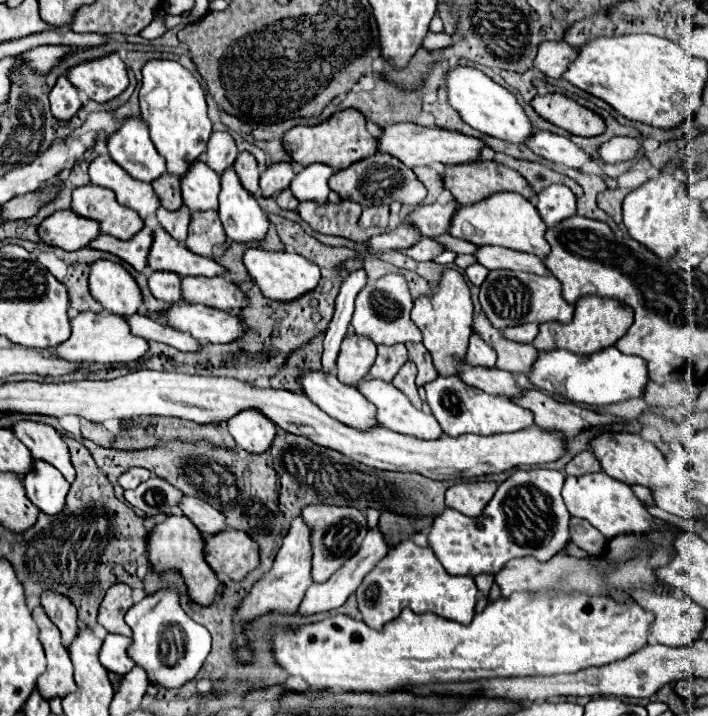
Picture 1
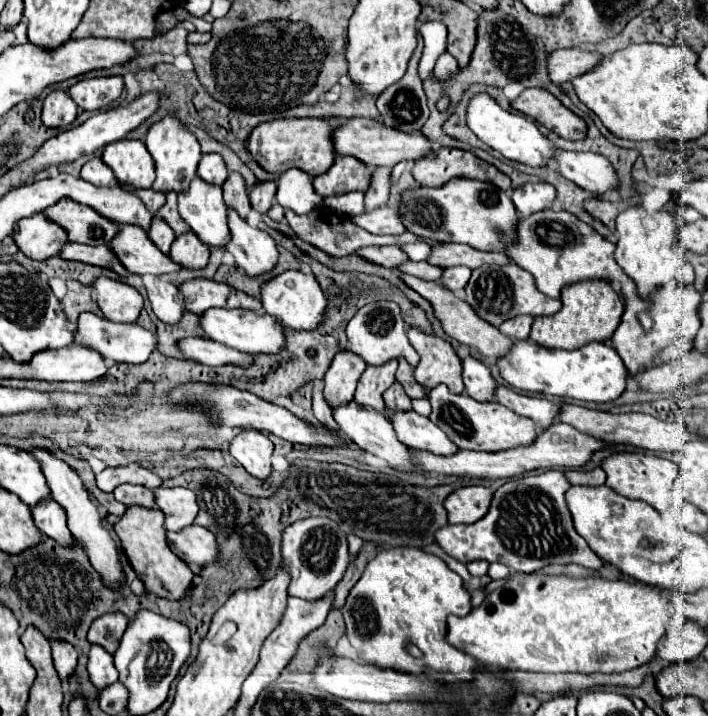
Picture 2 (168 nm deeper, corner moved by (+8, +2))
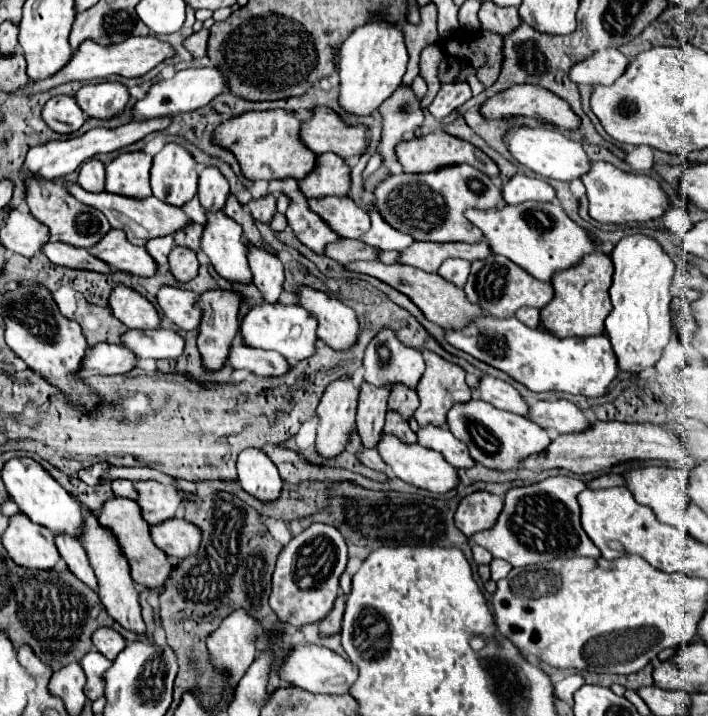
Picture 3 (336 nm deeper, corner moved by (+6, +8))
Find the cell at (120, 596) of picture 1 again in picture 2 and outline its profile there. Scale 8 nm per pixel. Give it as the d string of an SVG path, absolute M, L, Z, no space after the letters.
M104 614L104 618L98 618L98 622L90 626L88 642L98 644L110 654L114 654L126 626L128 626L128 620L124 618L124 614Z

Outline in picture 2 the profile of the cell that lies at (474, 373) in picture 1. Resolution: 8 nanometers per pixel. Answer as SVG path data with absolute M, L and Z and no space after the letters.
M498 386L496 402L504 404L506 408L514 410L516 414L520 414L524 418L530 418L532 422L536 422L540 426L540 430L548 430L556 422L556 416L560 414L560 404L554 404L546 398L518 394L506 386Z

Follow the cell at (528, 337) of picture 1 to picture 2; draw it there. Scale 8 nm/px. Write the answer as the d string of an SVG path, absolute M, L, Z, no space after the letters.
M516 316L506 320L504 324L500 324L500 332L506 334L510 340L522 340L530 336L530 328L532 328L532 316Z

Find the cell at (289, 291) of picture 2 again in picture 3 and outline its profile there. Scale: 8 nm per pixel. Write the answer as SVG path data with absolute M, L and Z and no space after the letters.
M298 286L298 306L304 306L318 320L318 336L334 350L350 348L358 338L358 320L352 308L332 300L326 292L312 286Z

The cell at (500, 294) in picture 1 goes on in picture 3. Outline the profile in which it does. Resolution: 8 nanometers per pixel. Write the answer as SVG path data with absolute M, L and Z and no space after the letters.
M490 254L484 260L472 262L472 272L464 286L464 292L470 302L478 304L484 312L488 312L494 318L510 318L522 306L544 308L554 298L552 284L536 280L524 268L520 268L512 260L506 260L504 256L498 256L498 254Z

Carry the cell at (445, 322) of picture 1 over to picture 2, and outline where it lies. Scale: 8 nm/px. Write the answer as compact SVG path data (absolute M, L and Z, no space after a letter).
M408 330L410 344L420 354L420 364L414 370L416 382L426 390L426 396L438 384L450 386L452 394L462 394L462 362L454 348L438 336L428 336L420 330Z

